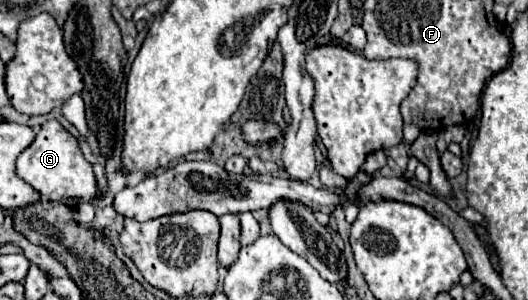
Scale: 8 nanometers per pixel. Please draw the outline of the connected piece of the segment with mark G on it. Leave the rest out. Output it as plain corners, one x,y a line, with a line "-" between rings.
47,121
35,141
17,157
17,175
39,193
41,201
57,201
75,209
77,203
91,203
97,197
93,165
83,157
77,139
59,121

